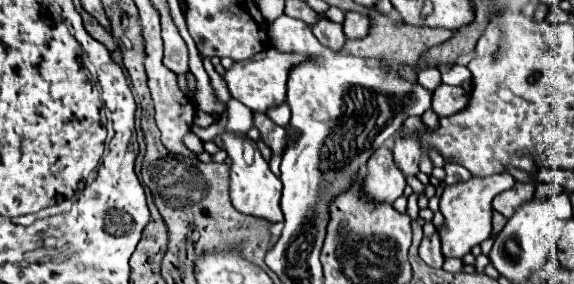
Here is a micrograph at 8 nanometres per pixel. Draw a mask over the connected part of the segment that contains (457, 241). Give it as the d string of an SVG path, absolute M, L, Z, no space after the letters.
M503 172L503 174L493 174L485 178L471 178L461 184L445 186L445 192L441 196L441 214L443 214L443 224L437 228L441 236L441 252L445 258L463 258L467 252L471 252L473 246L481 244L483 240L489 238L491 234L491 200L509 190L515 184L513 176Z

